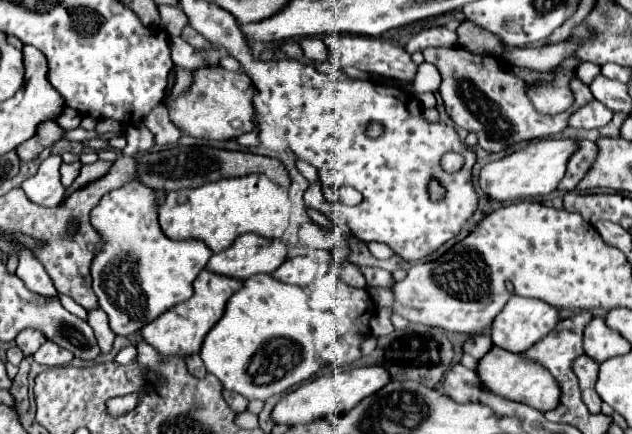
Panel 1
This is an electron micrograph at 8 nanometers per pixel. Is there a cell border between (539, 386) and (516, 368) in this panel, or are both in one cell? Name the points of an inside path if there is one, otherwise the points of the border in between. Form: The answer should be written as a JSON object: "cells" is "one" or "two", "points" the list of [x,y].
{"cells":"one","points":[[542,382]]}

